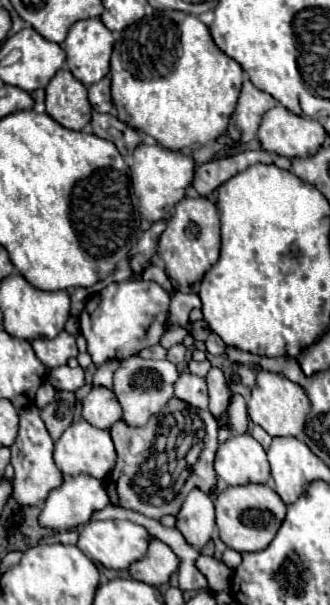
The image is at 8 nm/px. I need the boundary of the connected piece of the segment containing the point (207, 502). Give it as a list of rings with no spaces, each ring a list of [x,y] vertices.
[[[192,490],[176,514],[176,530],[194,548],[204,548],[214,534],[214,504],[202,490]]]

